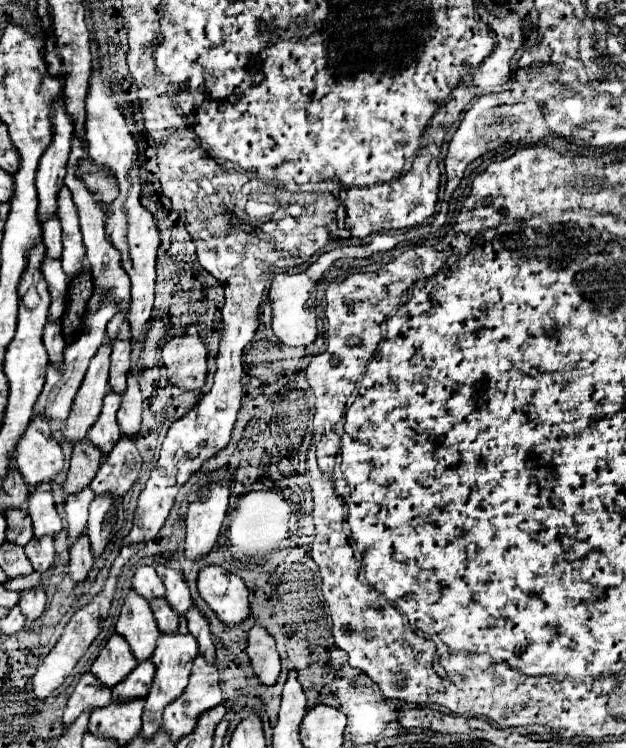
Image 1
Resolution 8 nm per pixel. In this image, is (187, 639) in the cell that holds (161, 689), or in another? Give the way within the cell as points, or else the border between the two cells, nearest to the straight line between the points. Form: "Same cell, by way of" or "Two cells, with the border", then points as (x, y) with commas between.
Same cell, by way of (163, 682)

